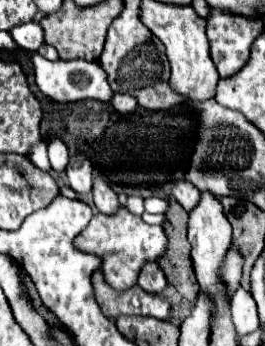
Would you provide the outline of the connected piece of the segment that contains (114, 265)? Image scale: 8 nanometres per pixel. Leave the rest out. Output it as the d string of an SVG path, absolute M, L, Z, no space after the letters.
M120 208L114 216L96 214L74 244L84 252L102 256L102 272L106 274L106 282L110 282L116 290L126 290L136 284L144 262L156 262L164 254L168 240L162 226L150 226L140 216Z

